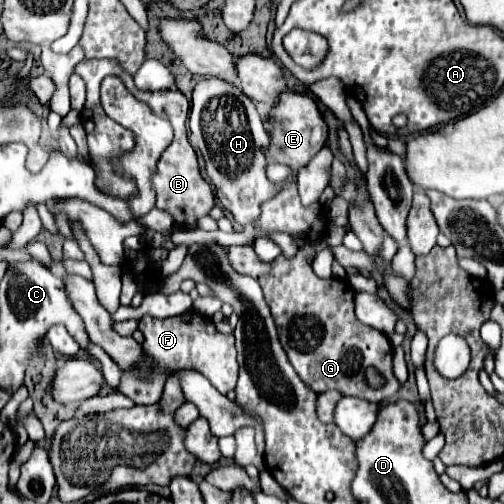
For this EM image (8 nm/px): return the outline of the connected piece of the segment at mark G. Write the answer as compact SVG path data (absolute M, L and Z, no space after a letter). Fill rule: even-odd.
M304 243L292 259L280 255L272 263L264 263L248 245L226 247L226 257L230 259L230 265L234 265L234 271L250 275L260 283L276 323L280 343L296 373L310 389L318 393L338 389L344 395L360 397L372 403L392 399L400 389L400 381L392 373L390 339L382 331L372 329L356 319L354 289L346 281L320 279L312 271L310 259L314 255L314 247ZM368 367L376 367L386 377L388 383L382 389L372 389L366 385L364 371Z

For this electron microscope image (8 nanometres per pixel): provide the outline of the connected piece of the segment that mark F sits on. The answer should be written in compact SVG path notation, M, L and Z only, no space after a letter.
M184 313L168 319L142 317L138 329L144 333L144 351L150 353L158 369L194 369L200 371L222 395L236 387L238 379L238 363L234 349L234 335L224 335L216 329L212 319L200 313Z

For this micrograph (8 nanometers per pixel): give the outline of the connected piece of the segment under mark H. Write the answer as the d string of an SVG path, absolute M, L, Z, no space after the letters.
M202 79L192 91L188 127L192 139L202 151L220 207L230 211L242 227L252 225L252 221L260 215L260 205L274 197L282 187L282 183L270 183L266 179L266 157L260 147L270 139L262 117L258 115L256 103L230 81Z

